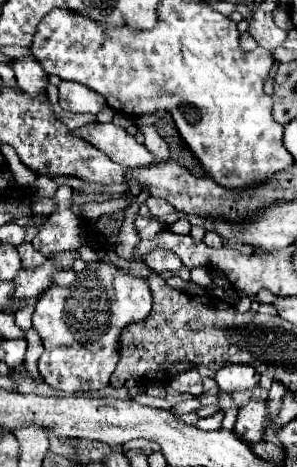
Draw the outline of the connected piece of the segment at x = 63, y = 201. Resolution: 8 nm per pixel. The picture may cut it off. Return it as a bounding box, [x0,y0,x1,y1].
[32,185,84,257]

